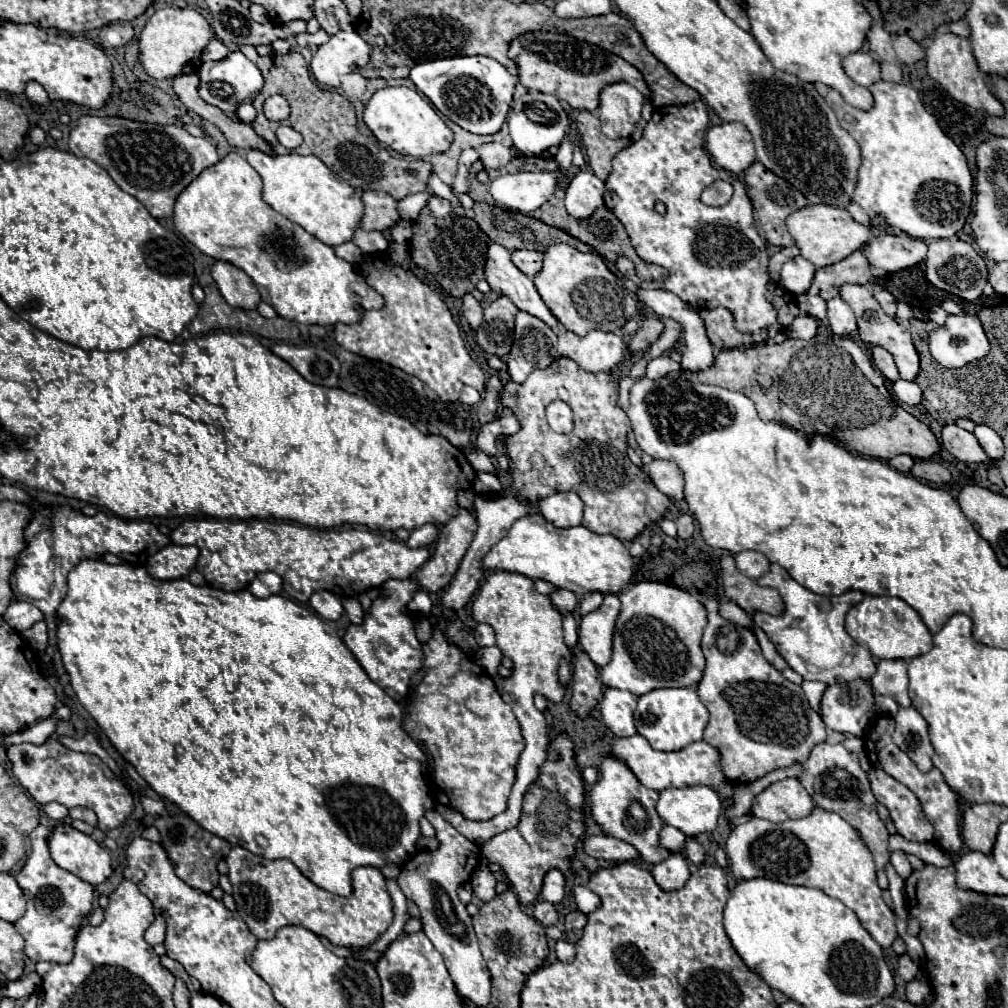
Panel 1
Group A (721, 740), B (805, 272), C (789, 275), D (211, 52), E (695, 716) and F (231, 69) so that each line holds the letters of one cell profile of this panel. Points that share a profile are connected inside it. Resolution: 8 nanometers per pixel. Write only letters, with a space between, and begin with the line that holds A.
A
B C
D
E
F

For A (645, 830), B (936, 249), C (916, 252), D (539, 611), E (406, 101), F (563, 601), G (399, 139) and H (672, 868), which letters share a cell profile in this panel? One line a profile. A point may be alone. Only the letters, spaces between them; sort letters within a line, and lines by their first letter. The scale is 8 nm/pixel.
A
B
C
D
E G
F
H

